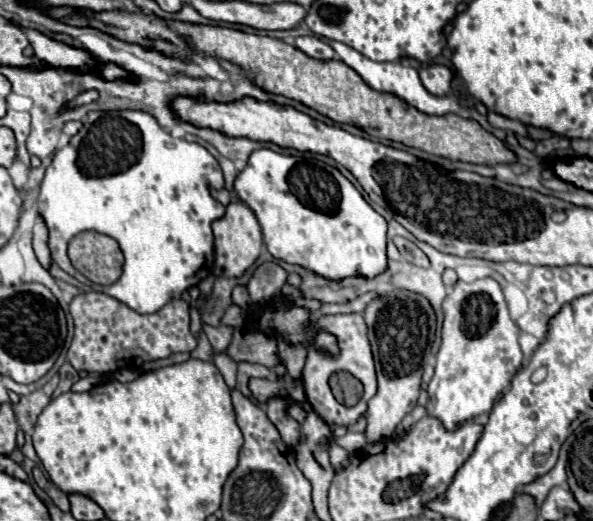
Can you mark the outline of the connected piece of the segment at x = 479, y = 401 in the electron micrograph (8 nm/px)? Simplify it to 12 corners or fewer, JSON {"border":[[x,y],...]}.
{"border":[[458,280],[426,414],[484,418],[522,366],[498,282]]}

